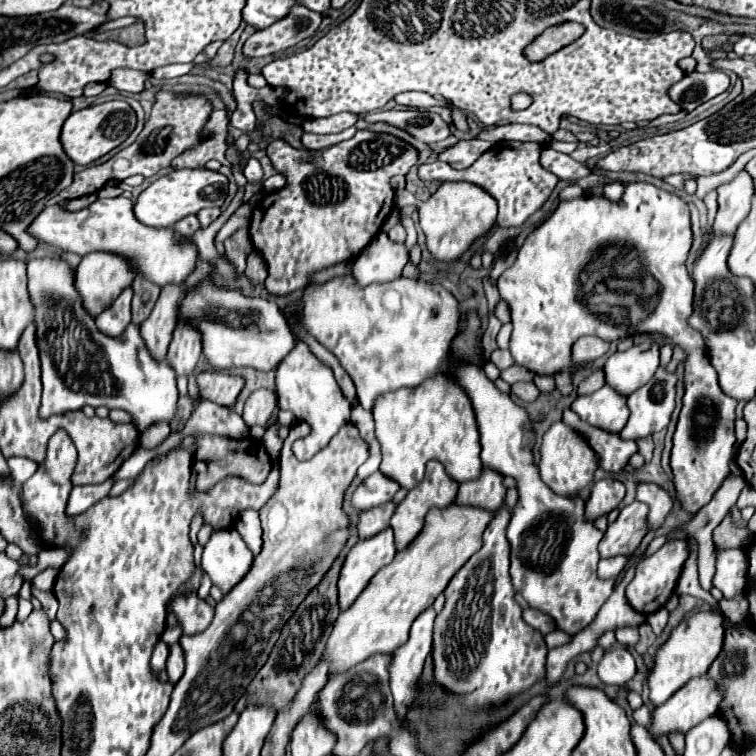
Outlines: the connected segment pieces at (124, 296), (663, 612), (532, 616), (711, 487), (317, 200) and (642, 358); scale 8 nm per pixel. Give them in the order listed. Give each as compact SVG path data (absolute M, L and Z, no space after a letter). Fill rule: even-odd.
M125 288L117 296L117 300L95 318L97 328L107 336L121 336L121 332L131 322L131 298L133 298L133 288Z
M661 608L647 616L647 622L651 624L651 628L653 632L655 632L655 636L659 636L661 632L663 632L663 628L665 628L665 624L667 624L669 617L669 612L665 608Z
M525 608L525 610L523 610L523 620L525 620L531 628L535 628L537 632L541 632L543 636L555 630L555 628L553 628L553 622L549 620L549 616L545 616L543 612L537 612L537 610L533 610L533 608Z
M627 184L619 202L609 202L605 196L583 194L573 200L559 202L557 210L535 228L519 250L511 268L499 278L501 298L509 304L513 318L511 354L519 366L535 374L557 374L571 364L571 346L581 336L599 336L613 342L637 332L657 332L669 336L687 352L685 360L685 396L673 434L671 470L675 484L675 500L689 514L697 514L729 476L729 462L735 444L735 406L737 400L723 394L717 386L717 372L709 364L705 342L687 324L693 306L693 280L685 268L691 248L691 226L687 204L653 184ZM625 242L643 256L643 264L651 266L651 276L657 280L655 300L645 306L643 316L635 320L613 322L591 314L579 298L579 272L597 256L601 246Z
M359 130L353 140L329 146L325 150L295 150L283 142L283 138L277 138L269 144L267 156L275 170L285 176L285 186L265 194L255 204L249 236L269 270L269 276L265 278L265 290L273 296L287 296L293 290L303 290L311 272L359 256L359 252L373 240L373 236L379 234L381 226L395 208L395 190L391 186L391 178L397 174L405 176L411 166L417 164L419 152L409 142L391 134Z
M641 342L625 352L615 352L605 364L605 378L619 394L629 396L643 384L647 384L659 368L657 342Z

